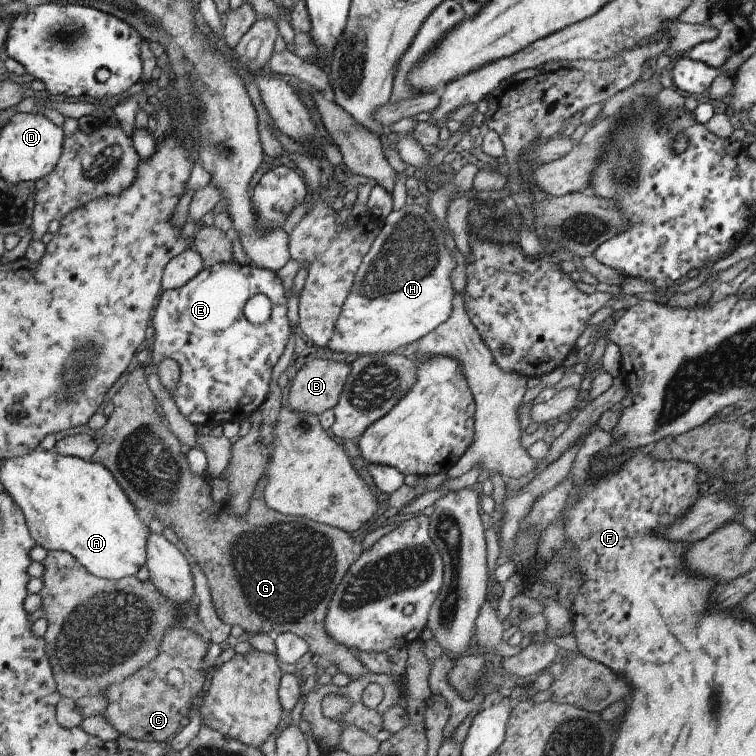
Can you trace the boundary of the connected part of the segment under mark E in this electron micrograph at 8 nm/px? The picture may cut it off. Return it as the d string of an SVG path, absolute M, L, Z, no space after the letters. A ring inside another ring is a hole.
M234 260L225 263L213 264L210 268L202 269L192 280L189 280L186 284L182 285L179 289L170 289L163 291L159 296L158 305L155 307L153 316L153 338L154 340L147 344L150 357L149 361L154 364L158 364L164 359L172 359L178 363L180 369L179 383L172 393L175 398L175 403L179 408L179 411L186 417L193 425L206 424L209 426L216 426L219 424L225 424L229 420L236 420L238 422L244 421L250 414L254 413L261 404L264 402L266 395L269 391L269 382L271 381L272 371L278 358L284 354L284 348L290 340L290 332L292 332L292 326L290 325L290 320L288 319L288 307L286 306L288 300L286 294L284 293L284 284L282 280L278 277L276 271L271 271L270 269L260 268L252 264L242 265ZM256 294L265 294L272 302L272 314L270 318L264 322L264 324L250 324L246 318L244 318L244 312L242 308L251 296L256 296Z

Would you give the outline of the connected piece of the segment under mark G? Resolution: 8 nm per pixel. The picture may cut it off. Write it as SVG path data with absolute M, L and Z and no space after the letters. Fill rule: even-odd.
M133 364L130 369L130 374L126 384L118 390L118 392L113 396L114 410L112 414L107 418L107 422L102 426L102 428L96 429L93 435L93 439L96 441L97 449L94 454L90 457L90 462L103 464L118 481L118 484L123 487L123 491L127 494L130 502L135 506L135 508L140 512L142 516L149 521L152 515L156 516L164 526L168 526L170 530L174 530L174 534L178 536L179 542L183 542L184 546L187 546L189 554L196 558L197 565L200 570L204 573L207 578L211 597L213 598L213 605L217 615L220 620L223 620L228 626L235 625L241 626L246 634L250 633L266 633L272 636L276 636L280 633L294 633L300 638L303 638L309 646L310 655L324 655L332 662L336 664L340 669L340 672L348 674L352 677L352 680L359 679L362 673L363 664L359 661L359 658L350 650L346 645L342 643L336 643L334 639L331 639L330 635L327 635L325 629L325 616L332 600L332 595L334 594L335 588L341 583L342 578L346 574L346 571L352 566L352 563L363 553L361 544L358 544L356 540L350 538L350 533L322 524L316 521L307 519L306 517L295 517L290 515L285 515L271 509L267 506L264 500L263 489L267 483L266 472L259 478L259 481L255 484L256 490L252 493L251 499L249 500L249 509L245 515L239 517L236 513L230 511L232 506L228 503L230 500L230 494L225 498L221 505L214 502L212 495L210 495L210 481L212 476L206 476L205 474L197 475L194 474L189 467L189 462L187 456L182 453L180 449L182 443L176 435L170 431L163 423L160 421L160 416L158 414L158 408L155 407L156 400L154 392L150 390L147 385L147 377L144 375L144 365Z

